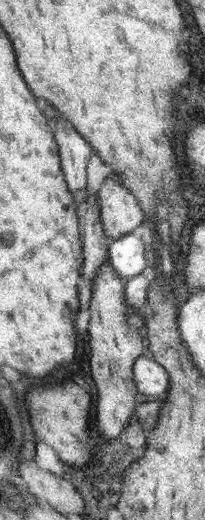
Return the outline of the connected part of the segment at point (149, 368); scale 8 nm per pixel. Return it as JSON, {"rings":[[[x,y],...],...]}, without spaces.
{"rings":[[[139,357],[134,365],[134,379],[140,393],[146,396],[169,396],[172,384],[169,371],[156,359]]]}

